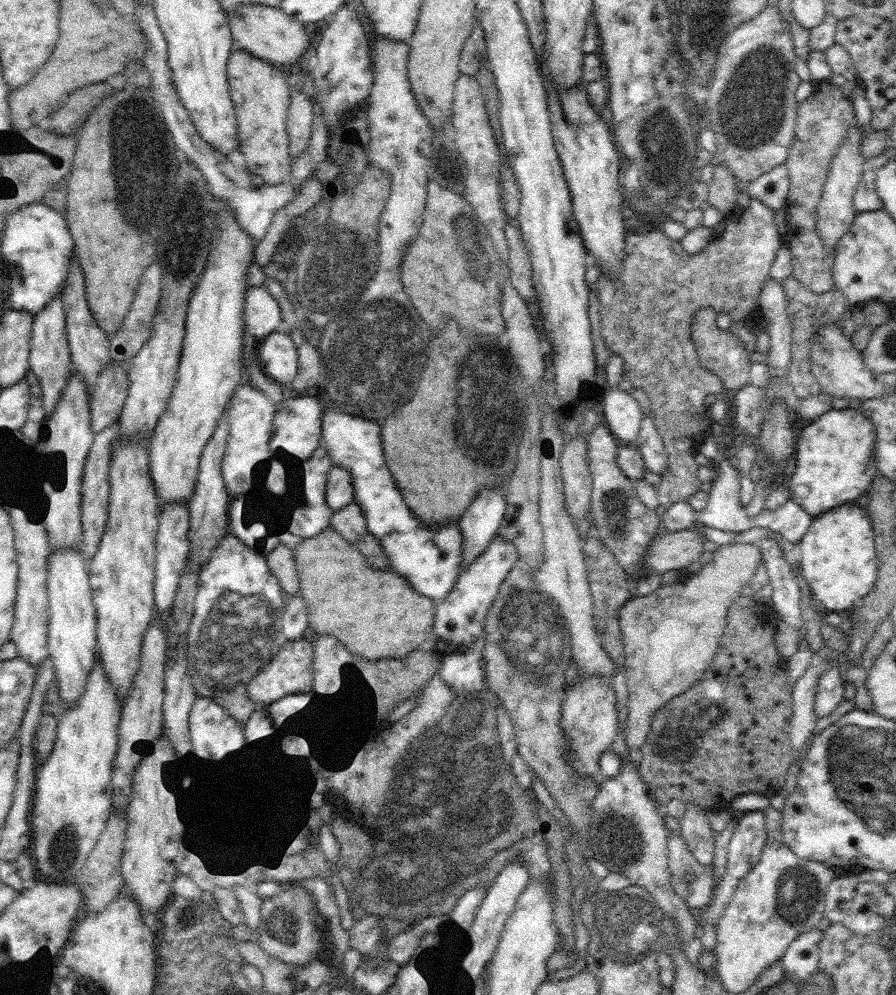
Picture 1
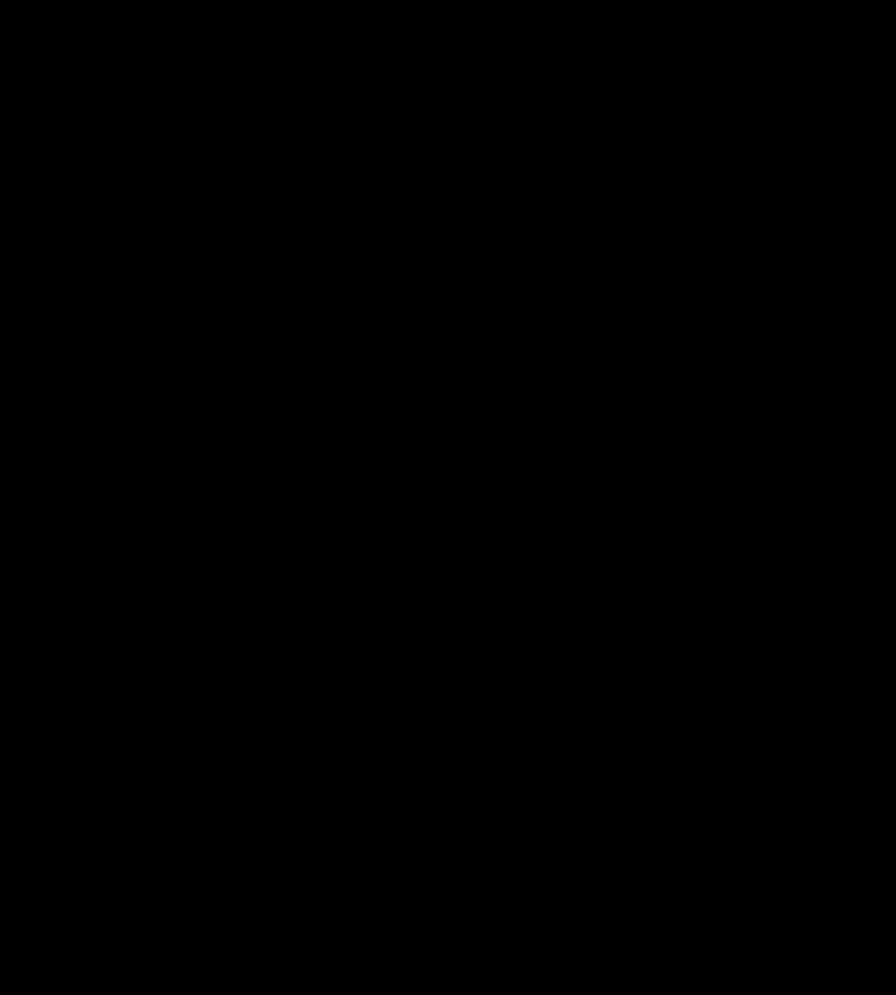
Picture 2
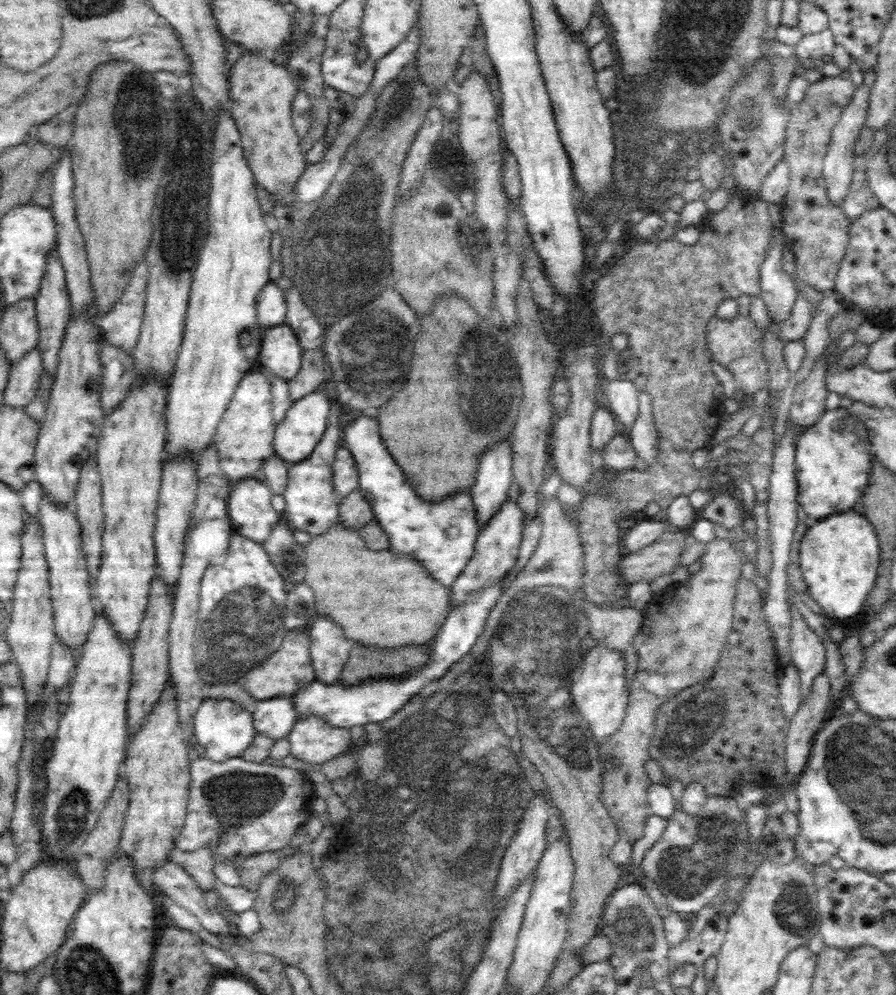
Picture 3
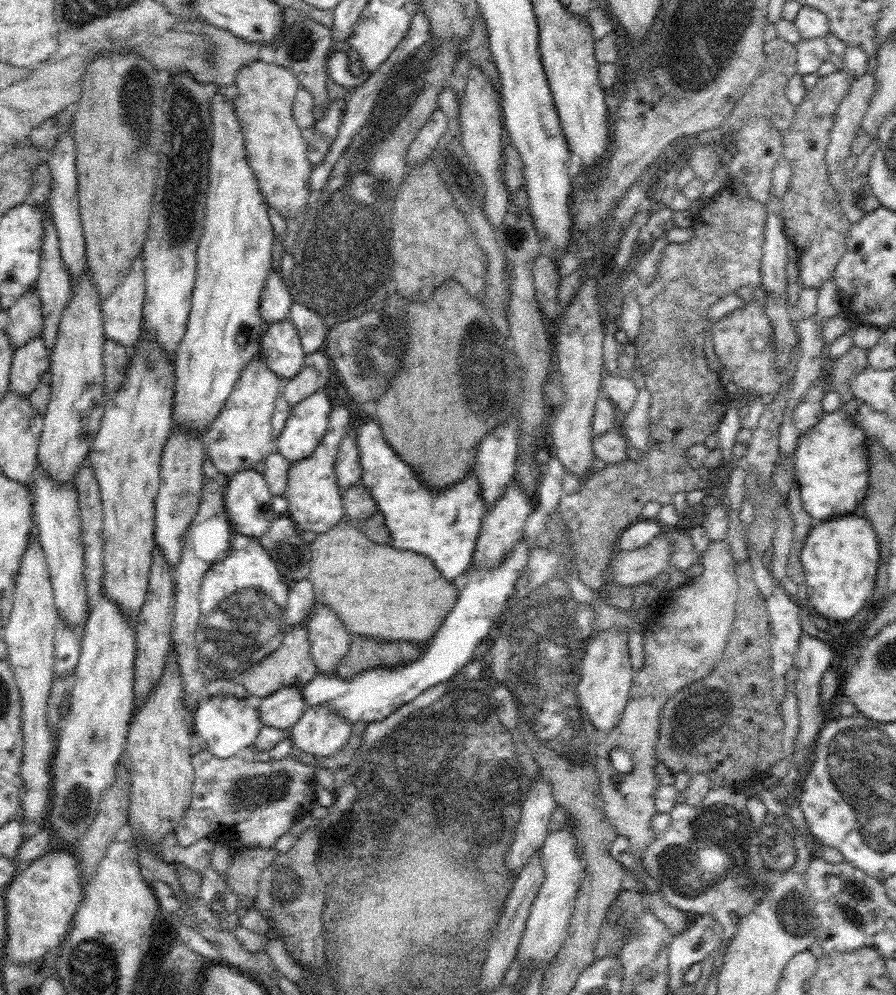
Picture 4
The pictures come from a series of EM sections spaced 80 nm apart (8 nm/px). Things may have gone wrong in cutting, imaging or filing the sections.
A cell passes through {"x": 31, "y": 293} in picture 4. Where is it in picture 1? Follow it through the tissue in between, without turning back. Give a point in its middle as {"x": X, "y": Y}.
{"x": 7, "y": 354}

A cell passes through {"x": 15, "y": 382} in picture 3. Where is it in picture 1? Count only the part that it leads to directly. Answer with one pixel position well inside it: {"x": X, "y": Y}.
{"x": 11, "y": 411}

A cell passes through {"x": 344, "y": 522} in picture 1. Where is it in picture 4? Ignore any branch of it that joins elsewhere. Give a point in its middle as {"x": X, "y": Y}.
{"x": 358, "y": 503}

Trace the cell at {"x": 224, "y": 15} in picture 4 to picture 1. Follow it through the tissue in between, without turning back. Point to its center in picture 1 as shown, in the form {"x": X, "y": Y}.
{"x": 266, "y": 31}

